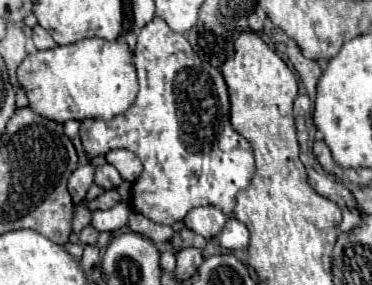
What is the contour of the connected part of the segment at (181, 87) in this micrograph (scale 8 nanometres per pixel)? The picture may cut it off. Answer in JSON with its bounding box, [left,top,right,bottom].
[79,17,255,225]

